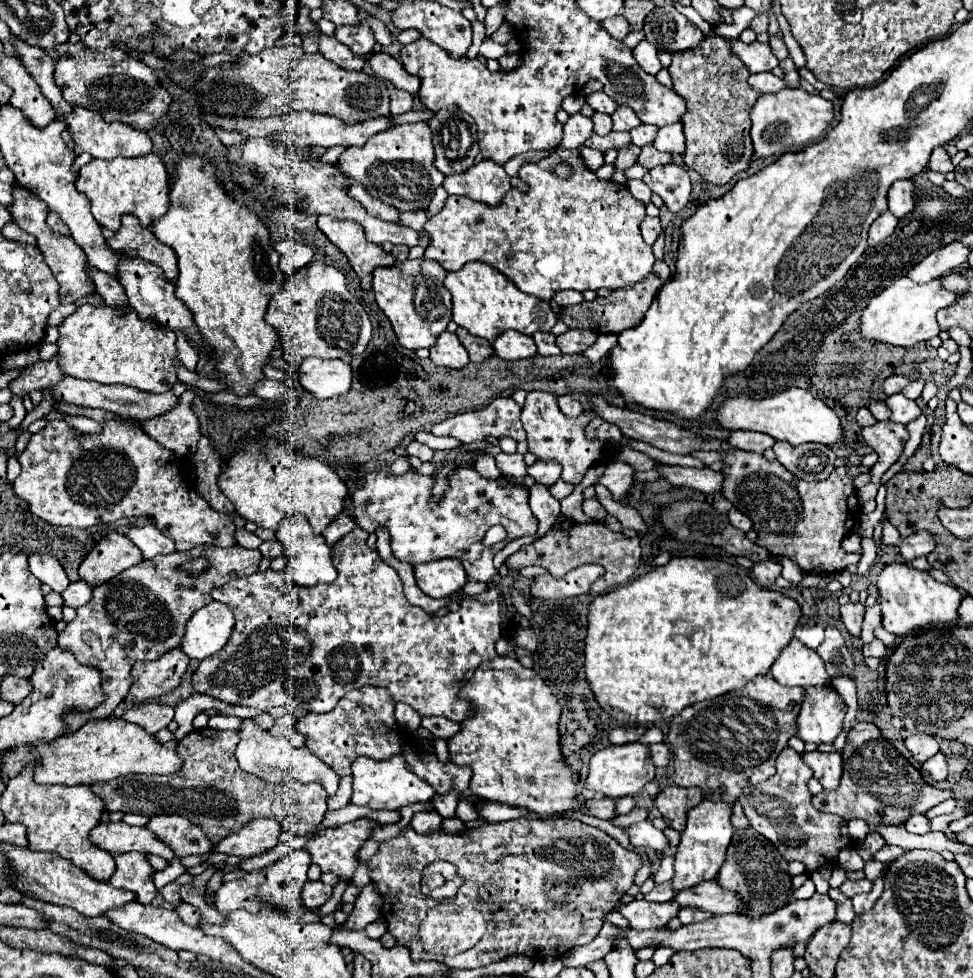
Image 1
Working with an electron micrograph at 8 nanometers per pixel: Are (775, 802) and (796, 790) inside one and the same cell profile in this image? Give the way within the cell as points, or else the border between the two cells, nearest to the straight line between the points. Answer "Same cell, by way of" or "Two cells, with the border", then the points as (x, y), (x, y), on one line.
Same cell, by way of (790, 805)

